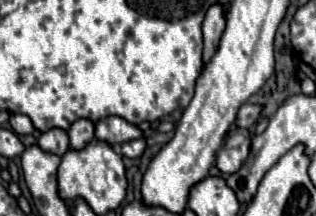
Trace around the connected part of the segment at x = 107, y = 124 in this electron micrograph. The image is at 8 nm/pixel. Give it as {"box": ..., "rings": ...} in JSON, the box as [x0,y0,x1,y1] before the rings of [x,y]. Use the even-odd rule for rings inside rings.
{"box":[94,116,142,144],"rings":[[[108,116],[106,120],[100,120],[94,130],[94,138],[108,142],[108,144],[114,144],[114,142],[124,144],[124,142],[140,138],[140,136],[142,136],[142,132],[138,130],[138,126],[122,120],[120,116]]]}

